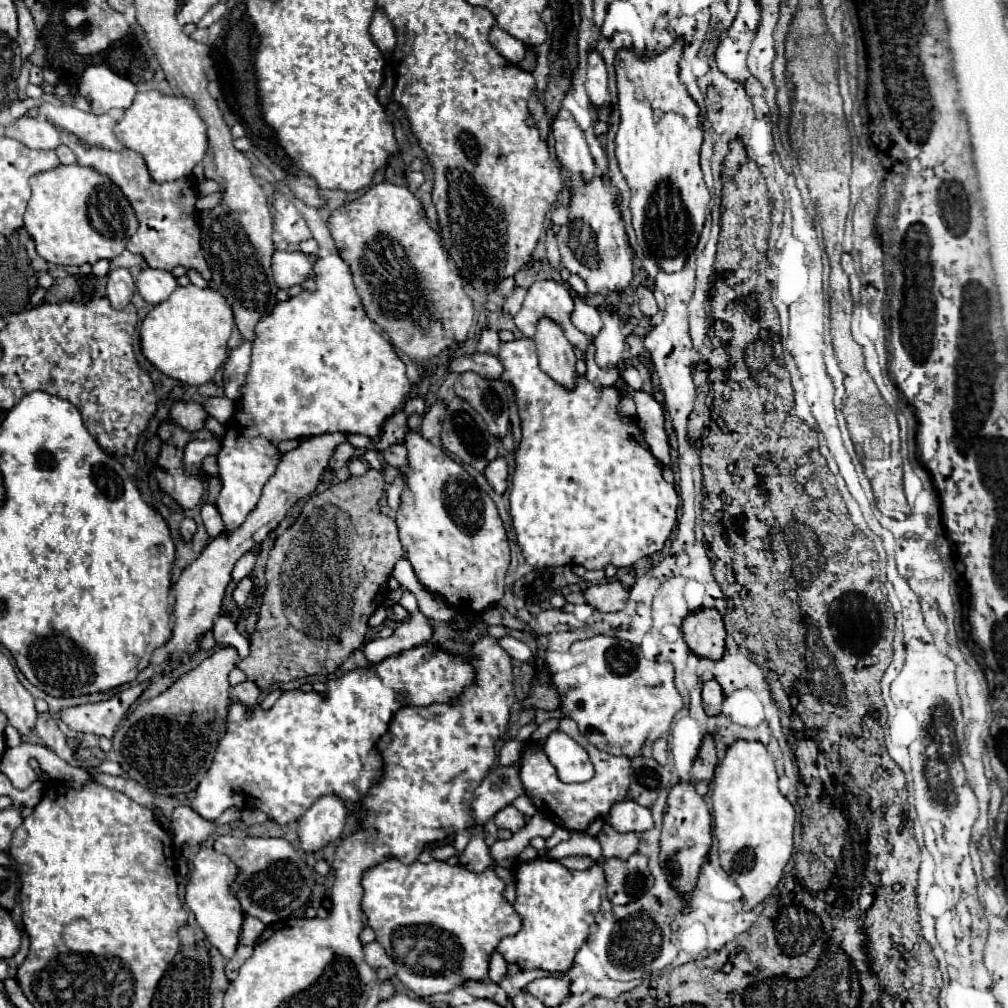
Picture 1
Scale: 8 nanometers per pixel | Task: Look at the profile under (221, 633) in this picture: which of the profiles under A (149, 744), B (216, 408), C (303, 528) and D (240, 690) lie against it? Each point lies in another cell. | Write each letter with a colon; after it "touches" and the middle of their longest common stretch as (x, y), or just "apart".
A: touches (232, 647)
B: apart
C: touches (249, 650)
D: apart

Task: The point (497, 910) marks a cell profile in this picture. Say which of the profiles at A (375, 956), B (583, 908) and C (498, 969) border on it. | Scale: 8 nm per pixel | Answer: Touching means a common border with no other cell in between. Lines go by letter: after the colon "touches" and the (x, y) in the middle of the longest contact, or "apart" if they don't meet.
A: touches (385, 951)
B: touches (514, 932)
C: touches (488, 964)

